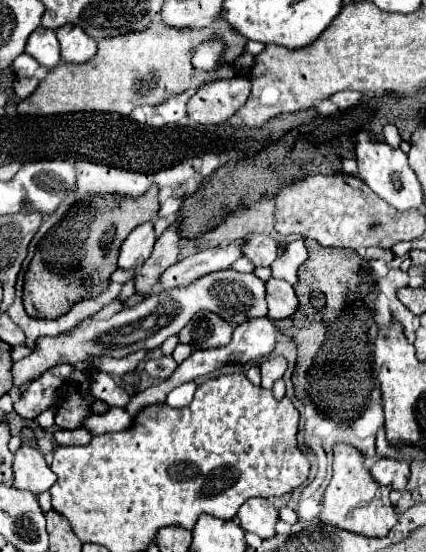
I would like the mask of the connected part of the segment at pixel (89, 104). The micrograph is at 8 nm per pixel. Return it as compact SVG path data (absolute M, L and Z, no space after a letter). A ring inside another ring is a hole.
M214 18L206 28L172 28L164 22L154 22L142 32L128 32L116 38L104 38L98 42L98 52L92 60L84 64L60 62L48 72L40 86L26 100L18 104L18 114L48 116L48 114L68 114L68 112L116 112L128 116L140 104L162 104L172 94L182 94L186 90L196 90L212 80L228 80L236 76L234 62L246 50L248 40L240 32L232 32L224 20ZM218 34L226 42L226 64L216 72L198 72L192 68L192 54L200 42Z

